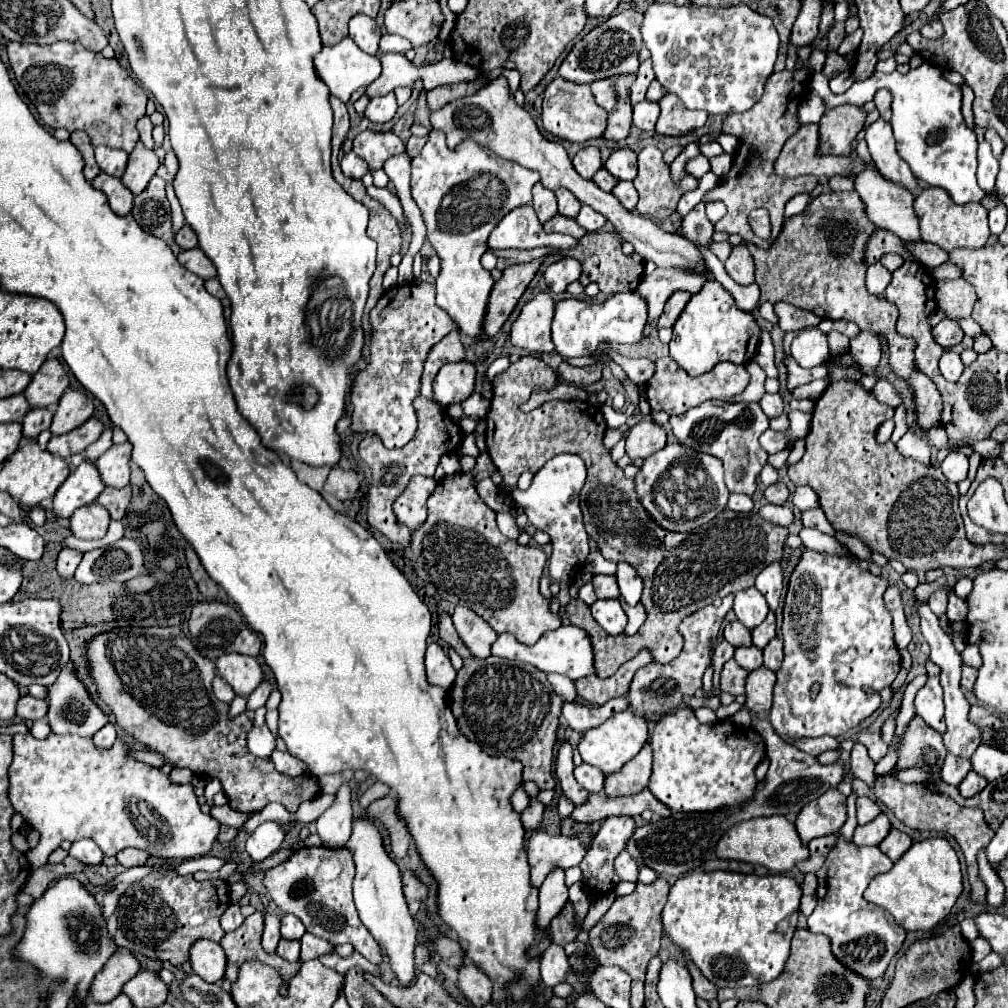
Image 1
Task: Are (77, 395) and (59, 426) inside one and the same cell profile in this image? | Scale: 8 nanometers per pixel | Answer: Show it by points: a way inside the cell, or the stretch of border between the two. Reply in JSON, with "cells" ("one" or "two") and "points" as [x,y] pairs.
{"cells":"one","points":[[62,416]]}

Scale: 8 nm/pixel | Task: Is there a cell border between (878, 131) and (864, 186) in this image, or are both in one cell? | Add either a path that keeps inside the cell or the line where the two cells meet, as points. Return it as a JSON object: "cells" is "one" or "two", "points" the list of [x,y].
{"cells":"two","points":[[865,139],[879,172],[887,180],[915,192]]}

